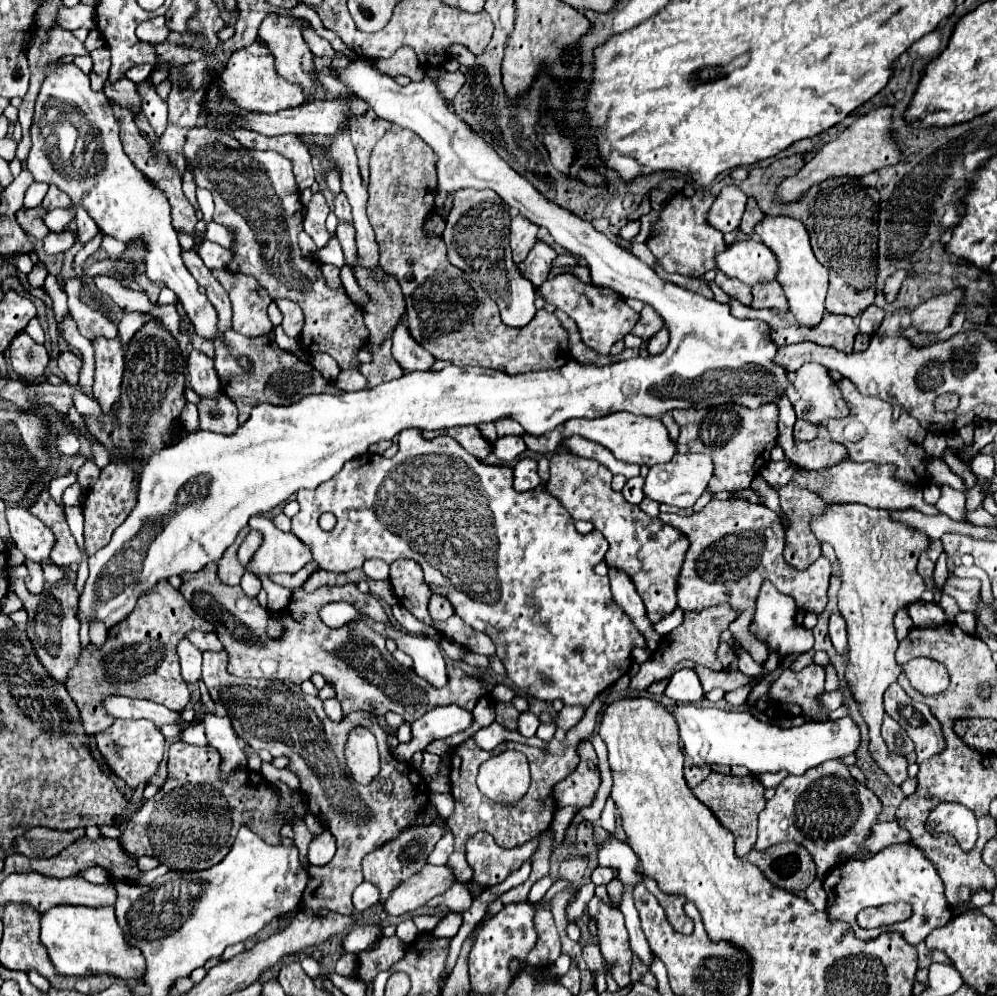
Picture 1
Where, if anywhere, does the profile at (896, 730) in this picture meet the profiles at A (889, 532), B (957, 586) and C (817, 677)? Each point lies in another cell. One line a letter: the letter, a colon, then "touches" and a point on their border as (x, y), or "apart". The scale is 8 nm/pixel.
A: touches (884, 741)
B: apart
C: apart

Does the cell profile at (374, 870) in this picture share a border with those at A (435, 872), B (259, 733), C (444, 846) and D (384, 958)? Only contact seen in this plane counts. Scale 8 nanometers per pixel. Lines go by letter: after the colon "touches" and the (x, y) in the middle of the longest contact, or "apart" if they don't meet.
A: touches (401, 883)
B: touches (378, 848)
C: touches (434, 845)
D: apart

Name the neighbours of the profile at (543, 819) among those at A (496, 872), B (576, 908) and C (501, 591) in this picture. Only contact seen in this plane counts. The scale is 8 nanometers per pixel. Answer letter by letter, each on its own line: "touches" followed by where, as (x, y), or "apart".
A: touches (495, 843)
B: apart
C: touches (594, 699)

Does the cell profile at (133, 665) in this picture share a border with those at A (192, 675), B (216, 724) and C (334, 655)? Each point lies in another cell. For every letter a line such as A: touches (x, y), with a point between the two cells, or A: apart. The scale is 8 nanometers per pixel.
A: touches (179, 660)
B: apart
C: touches (195, 610)

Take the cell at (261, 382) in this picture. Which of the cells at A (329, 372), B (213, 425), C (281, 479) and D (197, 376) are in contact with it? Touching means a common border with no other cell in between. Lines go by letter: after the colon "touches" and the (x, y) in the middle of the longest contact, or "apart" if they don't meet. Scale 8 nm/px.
A: touches (319, 371)
B: touches (235, 405)
C: touches (290, 403)
D: touches (217, 375)

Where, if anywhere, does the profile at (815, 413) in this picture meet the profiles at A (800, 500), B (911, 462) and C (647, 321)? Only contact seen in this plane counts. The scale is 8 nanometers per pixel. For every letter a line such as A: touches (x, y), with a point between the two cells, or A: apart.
A: apart
B: touches (844, 402)
C: apart

